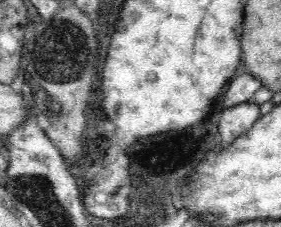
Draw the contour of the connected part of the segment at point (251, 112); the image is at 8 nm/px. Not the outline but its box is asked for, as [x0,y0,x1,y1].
[218,102,261,147]

